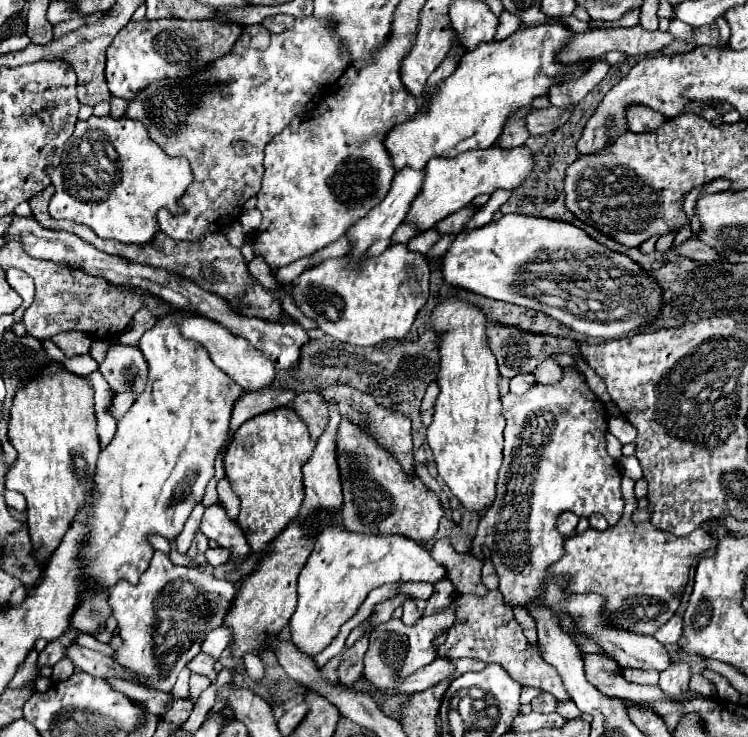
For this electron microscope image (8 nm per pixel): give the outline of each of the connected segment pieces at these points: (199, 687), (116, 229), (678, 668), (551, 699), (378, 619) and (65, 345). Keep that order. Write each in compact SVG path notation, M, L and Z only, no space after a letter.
M192 675L190 677L190 699L192 699L192 703L198 701L200 693L206 690L211 683L210 679L204 677L204 675Z
M120 117L78 119L72 137L66 141L62 163L50 169L54 195L50 215L88 225L98 237L142 245L158 231L156 211L160 207L180 213L176 201L192 181L190 165L184 157L168 157L146 133L140 121Z
M672 661L670 665L668 665L668 669L664 669L662 673L660 673L660 683L658 683L658 687L664 691L664 693L668 693L670 697L674 697L674 699L678 699L684 691L688 691L688 681L690 681L690 675L692 675L692 671L690 671L690 665L686 663L686 661Z
M542 691L536 699L532 699L532 709L536 711L536 713L552 713L552 711L556 711L556 707L558 707L558 701L556 701L556 697L554 695L550 695L550 693L546 693L546 691Z
M396 595L394 599L388 599L388 601L384 601L384 603L378 603L378 605L374 607L376 615L372 617L370 627L376 627L376 625L380 625L380 623L388 621L388 619L390 619L390 615L392 615L392 611L394 611L398 605L402 605L404 601L408 601L408 599L410 599L408 595Z
M70 331L70 333L58 333L56 337L52 337L52 341L62 349L66 357L74 357L74 355L88 353L92 339L86 333Z

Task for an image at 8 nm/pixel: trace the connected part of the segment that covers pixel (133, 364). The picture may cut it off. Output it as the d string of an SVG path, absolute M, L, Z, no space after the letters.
M110 345L100 371L116 395L132 391L138 397L148 381L148 365L137 346Z

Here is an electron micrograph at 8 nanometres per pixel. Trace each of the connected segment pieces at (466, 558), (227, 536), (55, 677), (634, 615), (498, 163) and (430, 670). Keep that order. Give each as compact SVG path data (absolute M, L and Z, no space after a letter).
M436 539L430 549L432 557L446 567L450 581L454 583L458 593L486 593L488 589L480 581L482 561L468 553L458 553L450 545L450 539Z
M208 505L204 509L200 529L208 539L216 539L220 547L228 547L232 551L232 561L240 561L240 557L246 557L250 553L242 529L232 519L228 519L226 511L220 505Z
M64 657L60 659L54 667L52 667L52 681L60 681L60 679L66 679L70 673L74 671L74 665Z
M622 477L622 495L624 495L624 513L620 521L614 527L608 527L606 531L586 529L584 533L572 535L564 539L564 557L548 567L548 573L552 577L568 575L566 593L596 593L606 599L604 611L614 627L626 629L630 633L638 635L654 635L658 627L662 627L678 609L684 587L688 583L688 571L700 553L704 553L712 545L712 537L704 529L692 531L688 537L672 537L672 533L664 533L652 523L632 523L630 515L636 509L636 497L634 497L634 481Z
M492 145L488 149L464 151L452 159L434 157L426 165L426 181L416 201L412 203L412 209L408 211L408 219L404 221L416 223L418 231L426 231L434 227L438 221L442 221L444 217L448 217L450 213L456 213L462 207L466 207L480 193L490 195L496 189L520 187L532 175L534 165L536 165L536 157L526 145L512 147L512 149L500 149L498 145Z
M436 657L430 665L418 669L412 677L408 677L408 681L404 681L404 685L400 685L400 693L414 693L414 691L430 689L430 687L446 681L448 677L452 677L454 671L456 671L456 665L452 659Z

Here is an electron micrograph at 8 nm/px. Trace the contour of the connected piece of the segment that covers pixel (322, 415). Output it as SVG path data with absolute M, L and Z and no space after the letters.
M300 393L292 401L292 409L306 421L310 435L318 439L328 425L328 407L320 393Z

